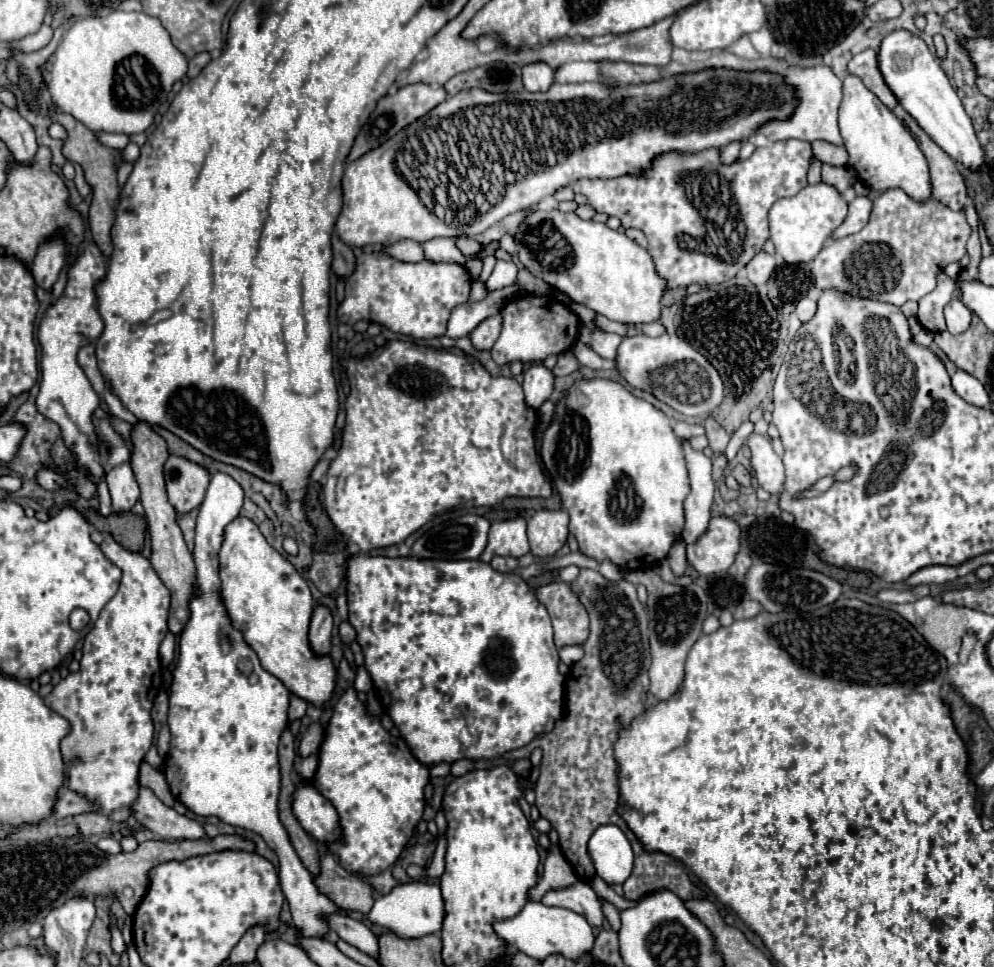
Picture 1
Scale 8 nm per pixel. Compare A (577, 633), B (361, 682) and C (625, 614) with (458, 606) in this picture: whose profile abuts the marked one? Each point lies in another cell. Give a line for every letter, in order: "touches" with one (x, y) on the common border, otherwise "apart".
A: touches (549, 617)
B: touches (369, 675)
C: touches (537, 736)

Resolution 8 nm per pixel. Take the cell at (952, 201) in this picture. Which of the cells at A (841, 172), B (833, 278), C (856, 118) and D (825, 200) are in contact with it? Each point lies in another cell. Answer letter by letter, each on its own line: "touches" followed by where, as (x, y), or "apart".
A: apart
B: touches (946, 205)
C: touches (919, 149)
D: apart

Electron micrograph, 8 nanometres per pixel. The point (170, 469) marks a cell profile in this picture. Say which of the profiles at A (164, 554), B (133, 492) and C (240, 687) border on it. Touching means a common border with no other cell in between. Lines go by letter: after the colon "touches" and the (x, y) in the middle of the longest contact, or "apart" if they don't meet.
A: touches (166, 487)
B: apart
C: touches (205, 491)

